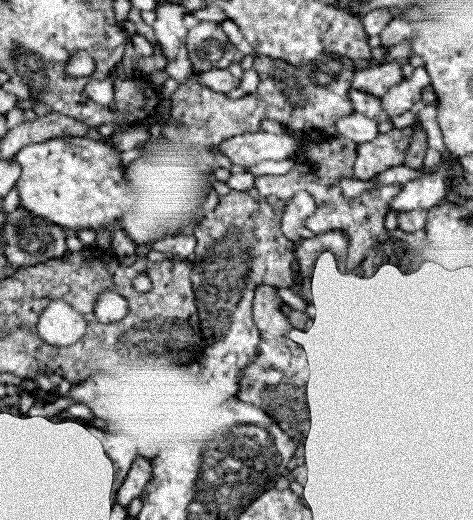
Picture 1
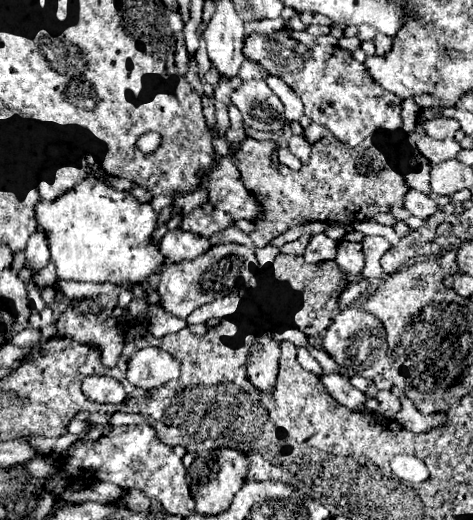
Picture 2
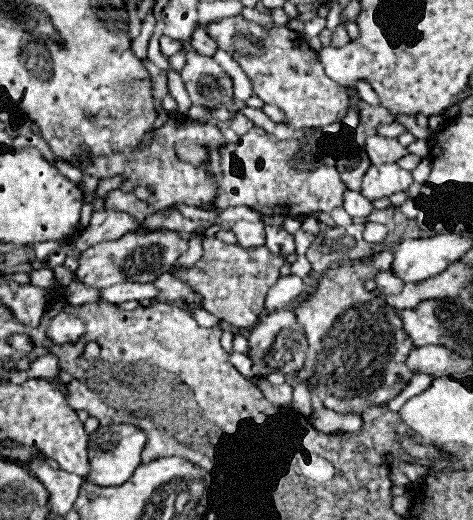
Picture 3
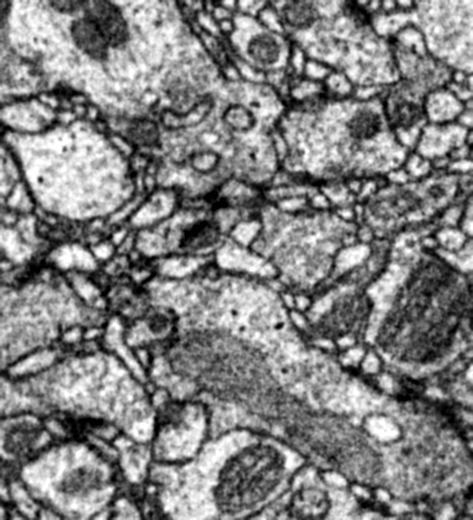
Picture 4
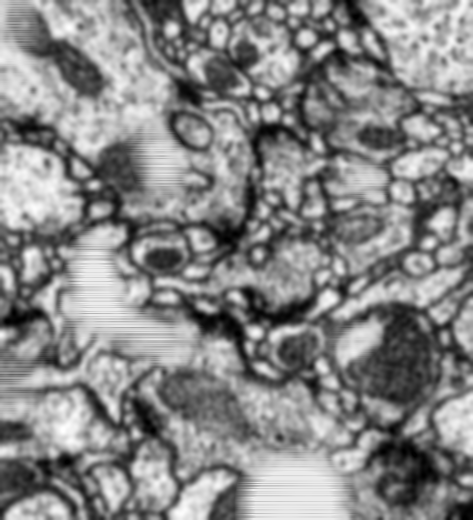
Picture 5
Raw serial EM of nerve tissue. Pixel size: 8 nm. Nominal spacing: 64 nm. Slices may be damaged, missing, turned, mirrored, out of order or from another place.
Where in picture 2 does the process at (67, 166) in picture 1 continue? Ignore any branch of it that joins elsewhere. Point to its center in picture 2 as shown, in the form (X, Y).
(93, 232)

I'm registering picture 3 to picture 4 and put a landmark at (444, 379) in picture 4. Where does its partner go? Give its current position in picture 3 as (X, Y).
(374, 421)

